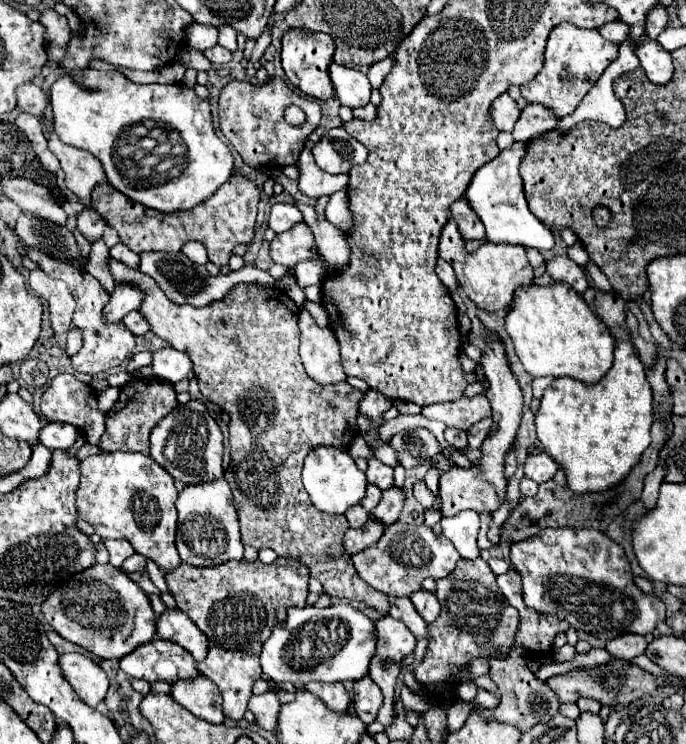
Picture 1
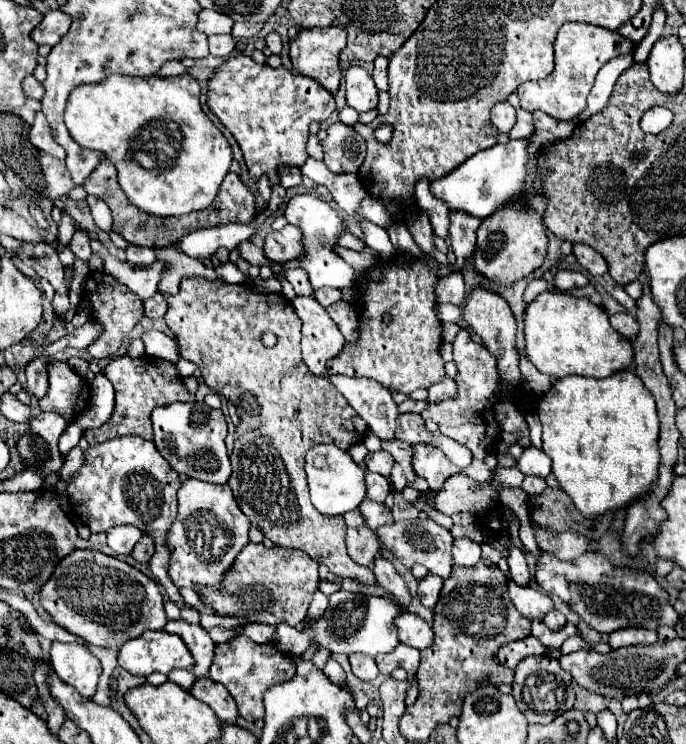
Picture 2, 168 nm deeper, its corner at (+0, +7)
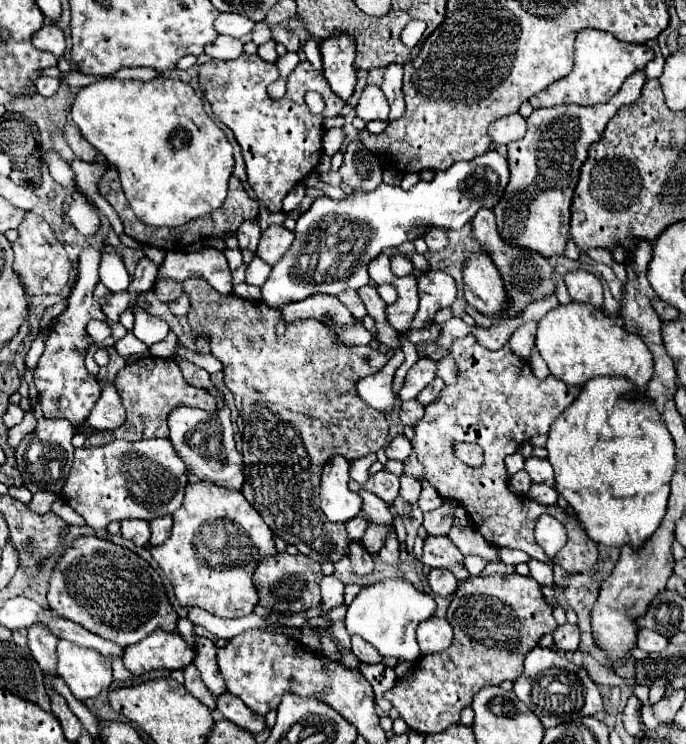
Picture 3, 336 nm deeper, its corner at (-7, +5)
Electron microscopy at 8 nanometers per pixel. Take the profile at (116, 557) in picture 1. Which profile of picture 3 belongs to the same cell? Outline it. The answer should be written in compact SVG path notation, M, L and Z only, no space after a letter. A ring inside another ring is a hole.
M128 519L126 523L122 523L120 533L126 541L132 541L138 547L144 547L150 539L150 527L146 521L140 521L140 519Z

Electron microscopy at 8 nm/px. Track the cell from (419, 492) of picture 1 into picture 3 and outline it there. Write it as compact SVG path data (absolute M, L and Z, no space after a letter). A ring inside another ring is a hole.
M410 475L400 477L400 497L404 497L410 503L416 503L420 497L420 491L422 491L422 485L418 479L414 479Z

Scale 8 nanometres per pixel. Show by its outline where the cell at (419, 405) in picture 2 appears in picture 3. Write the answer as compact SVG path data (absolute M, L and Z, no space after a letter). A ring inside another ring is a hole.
M436 377L436 379L434 379L430 385L428 385L428 387L424 387L424 389L418 393L418 397L416 397L416 399L418 399L418 401L424 405L424 407L426 407L428 403L432 403L432 401L434 401L434 399L440 395L442 387L444 387L442 379L438 379L438 377Z

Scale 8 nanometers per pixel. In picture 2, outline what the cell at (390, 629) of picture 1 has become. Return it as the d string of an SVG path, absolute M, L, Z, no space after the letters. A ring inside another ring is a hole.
M403 611L397 619L395 625L399 629L399 639L401 643L415 647L415 649L427 649L433 641L433 627L421 619L419 615L413 615L409 611Z

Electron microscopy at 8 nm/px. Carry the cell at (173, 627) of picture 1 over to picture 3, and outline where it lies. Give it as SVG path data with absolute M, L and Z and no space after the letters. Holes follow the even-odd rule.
M194 637L194 651L196 651L196 659L194 659L194 665L196 669L200 671L202 675L202 681L206 683L206 687L214 693L214 695L220 695L226 691L226 685L224 685L224 679L218 671L218 661L216 661L216 645L214 641L210 641L208 637Z

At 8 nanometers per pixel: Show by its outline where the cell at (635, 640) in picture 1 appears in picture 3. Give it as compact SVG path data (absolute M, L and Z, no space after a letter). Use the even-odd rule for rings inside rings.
M638 629L636 645L638 645L640 649L644 649L646 653L660 653L660 651L662 651L662 649L666 649L666 645L668 645L668 637L660 635L658 631Z

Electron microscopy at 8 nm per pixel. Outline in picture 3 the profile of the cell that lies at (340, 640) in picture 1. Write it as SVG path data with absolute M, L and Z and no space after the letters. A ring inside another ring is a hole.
M384 579L376 585L364 587L348 605L346 631L348 635L360 635L362 639L372 643L384 657L414 661L420 655L414 631L420 621L430 619L434 615L434 609L436 609L434 599L424 595L422 591L416 591L416 587L410 585L408 581Z

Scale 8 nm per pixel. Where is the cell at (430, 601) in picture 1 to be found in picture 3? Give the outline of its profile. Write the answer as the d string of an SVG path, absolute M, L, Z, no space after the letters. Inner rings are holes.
M432 569L428 575L428 583L430 583L432 593L438 597L450 597L458 587L456 577L444 569Z

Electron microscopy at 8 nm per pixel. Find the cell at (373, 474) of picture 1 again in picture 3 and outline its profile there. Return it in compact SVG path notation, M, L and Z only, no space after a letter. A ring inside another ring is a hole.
M398 435L386 447L386 457L394 459L394 461L400 461L400 463L406 463L406 459L410 457L410 453L412 453L412 445L410 445L410 441L404 435Z

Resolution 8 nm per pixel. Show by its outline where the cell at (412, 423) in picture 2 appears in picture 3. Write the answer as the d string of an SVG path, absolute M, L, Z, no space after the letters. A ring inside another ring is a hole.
M416 399L402 403L402 407L400 407L400 419L402 419L402 423L406 427L414 429L422 417L424 417L424 407Z

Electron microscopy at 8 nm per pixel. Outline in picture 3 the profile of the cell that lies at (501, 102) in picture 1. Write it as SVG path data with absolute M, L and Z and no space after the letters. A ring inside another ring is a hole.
M512 113L512 115L506 115L502 119L498 119L496 123L490 125L490 137L494 143L512 143L512 141L518 141L524 137L526 133L526 119L520 115L520 113Z

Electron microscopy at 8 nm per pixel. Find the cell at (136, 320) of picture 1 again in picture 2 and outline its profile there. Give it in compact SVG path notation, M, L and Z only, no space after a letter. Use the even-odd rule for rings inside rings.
M155 293L151 299L147 299L143 303L145 307L145 315L151 317L151 319L157 319L157 317L163 317L167 313L167 301L161 293Z

